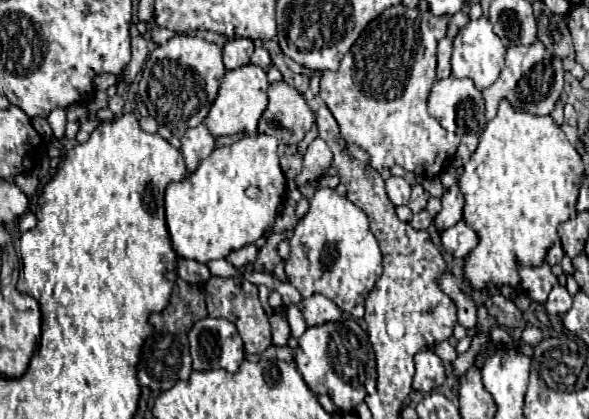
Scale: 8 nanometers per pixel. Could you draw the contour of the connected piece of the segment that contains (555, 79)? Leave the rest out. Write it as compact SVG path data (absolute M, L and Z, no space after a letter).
M538 40L532 46L514 46L506 52L506 70L502 70L500 78L482 90L484 102L486 102L486 120L492 120L496 116L500 100L516 102L512 104L516 110L534 114L534 116L548 116L554 110L554 104L558 102L564 88L564 68L562 60L554 58L544 44Z

